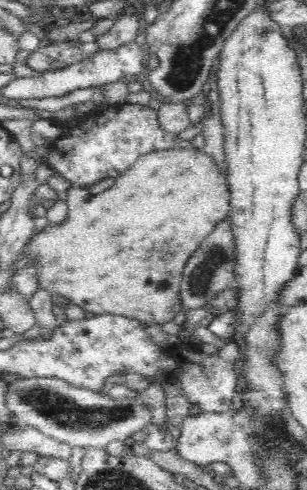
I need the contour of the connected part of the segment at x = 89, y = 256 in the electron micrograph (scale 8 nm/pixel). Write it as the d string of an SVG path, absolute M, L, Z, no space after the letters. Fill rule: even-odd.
M177 147L144 155L113 187L98 195L92 196L87 188L71 187L66 199L68 221L58 228L46 227L25 248L30 260L40 258L40 287L66 295L86 312L123 315L139 319L144 326L173 322L183 310L180 291L187 261L208 235L229 220L228 175L219 159L206 151Z

